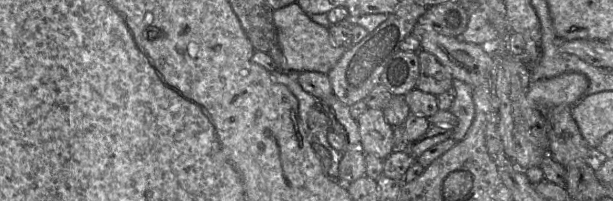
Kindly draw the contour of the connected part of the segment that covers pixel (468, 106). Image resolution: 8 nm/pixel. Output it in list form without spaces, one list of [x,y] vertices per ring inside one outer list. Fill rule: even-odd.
[[[453,79],[452,87],[455,98],[449,111],[458,118],[458,124],[453,128],[451,138],[459,142],[467,134],[475,116],[473,88],[458,79]]]

